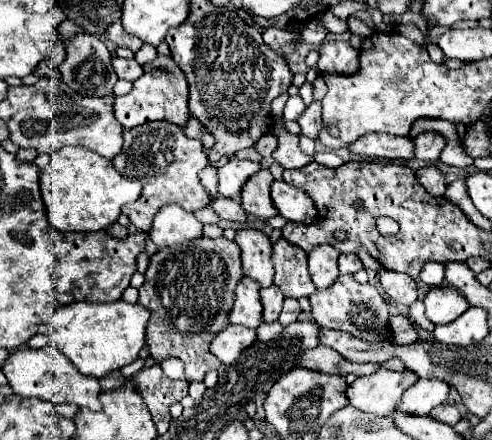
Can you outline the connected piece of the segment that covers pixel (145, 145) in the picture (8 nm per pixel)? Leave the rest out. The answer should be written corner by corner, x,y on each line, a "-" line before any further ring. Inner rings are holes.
147,122
135,126
123,132
123,140
123,150
113,158
113,166
125,178
143,182
143,194
139,196
139,200
123,206
123,214
141,232
149,234
153,216
165,204
179,204
189,212
211,204
209,192
199,180
199,172
209,164
201,140
187,138
183,128
171,122

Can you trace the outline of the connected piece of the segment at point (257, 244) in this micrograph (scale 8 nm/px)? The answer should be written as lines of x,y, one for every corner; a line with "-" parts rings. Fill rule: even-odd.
237,230
235,242
241,248
241,262
245,276
257,280
263,288
273,284
273,264
271,264
271,242
261,230

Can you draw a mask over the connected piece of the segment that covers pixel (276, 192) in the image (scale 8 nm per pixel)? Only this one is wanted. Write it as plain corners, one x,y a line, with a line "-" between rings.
283,180
273,182
271,200
273,200
273,206
277,208
279,216
283,216
285,220
309,224
317,218
317,210
313,206
313,200
309,196
305,196
303,190
289,186

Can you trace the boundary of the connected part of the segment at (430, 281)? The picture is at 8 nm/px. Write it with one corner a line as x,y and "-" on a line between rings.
427,262
419,274
419,278
427,284
427,286
441,286
445,280
445,264
439,262

